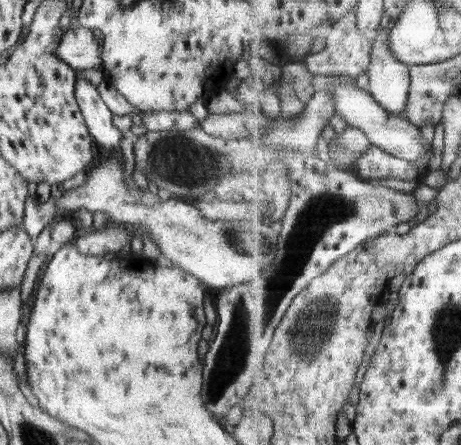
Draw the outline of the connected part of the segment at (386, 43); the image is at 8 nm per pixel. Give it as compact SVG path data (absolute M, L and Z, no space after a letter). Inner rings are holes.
M391 33L373 35L370 88L378 102L394 114L405 116L412 94L412 65L403 62L391 44Z

